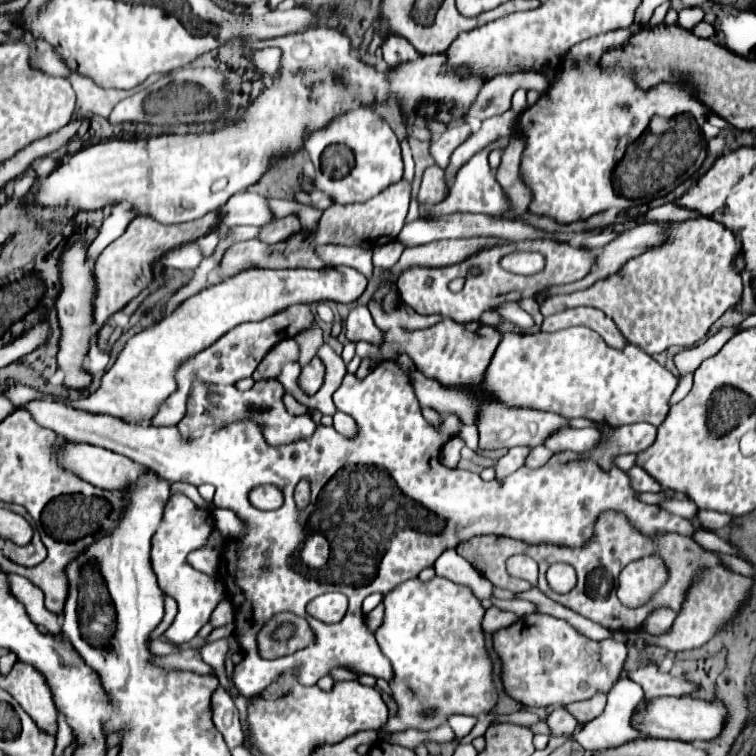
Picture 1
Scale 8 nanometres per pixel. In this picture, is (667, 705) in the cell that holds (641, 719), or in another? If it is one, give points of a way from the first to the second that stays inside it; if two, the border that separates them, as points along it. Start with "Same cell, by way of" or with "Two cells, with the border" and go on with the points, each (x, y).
Same cell, by way of (654, 714)

